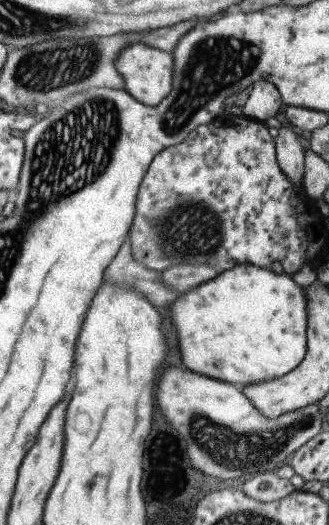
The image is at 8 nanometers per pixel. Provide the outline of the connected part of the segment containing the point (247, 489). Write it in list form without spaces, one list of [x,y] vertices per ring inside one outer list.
[[[263,471],[254,473],[242,483],[242,491],[258,501],[280,501],[294,491],[294,487],[287,479],[282,479],[276,472]]]

